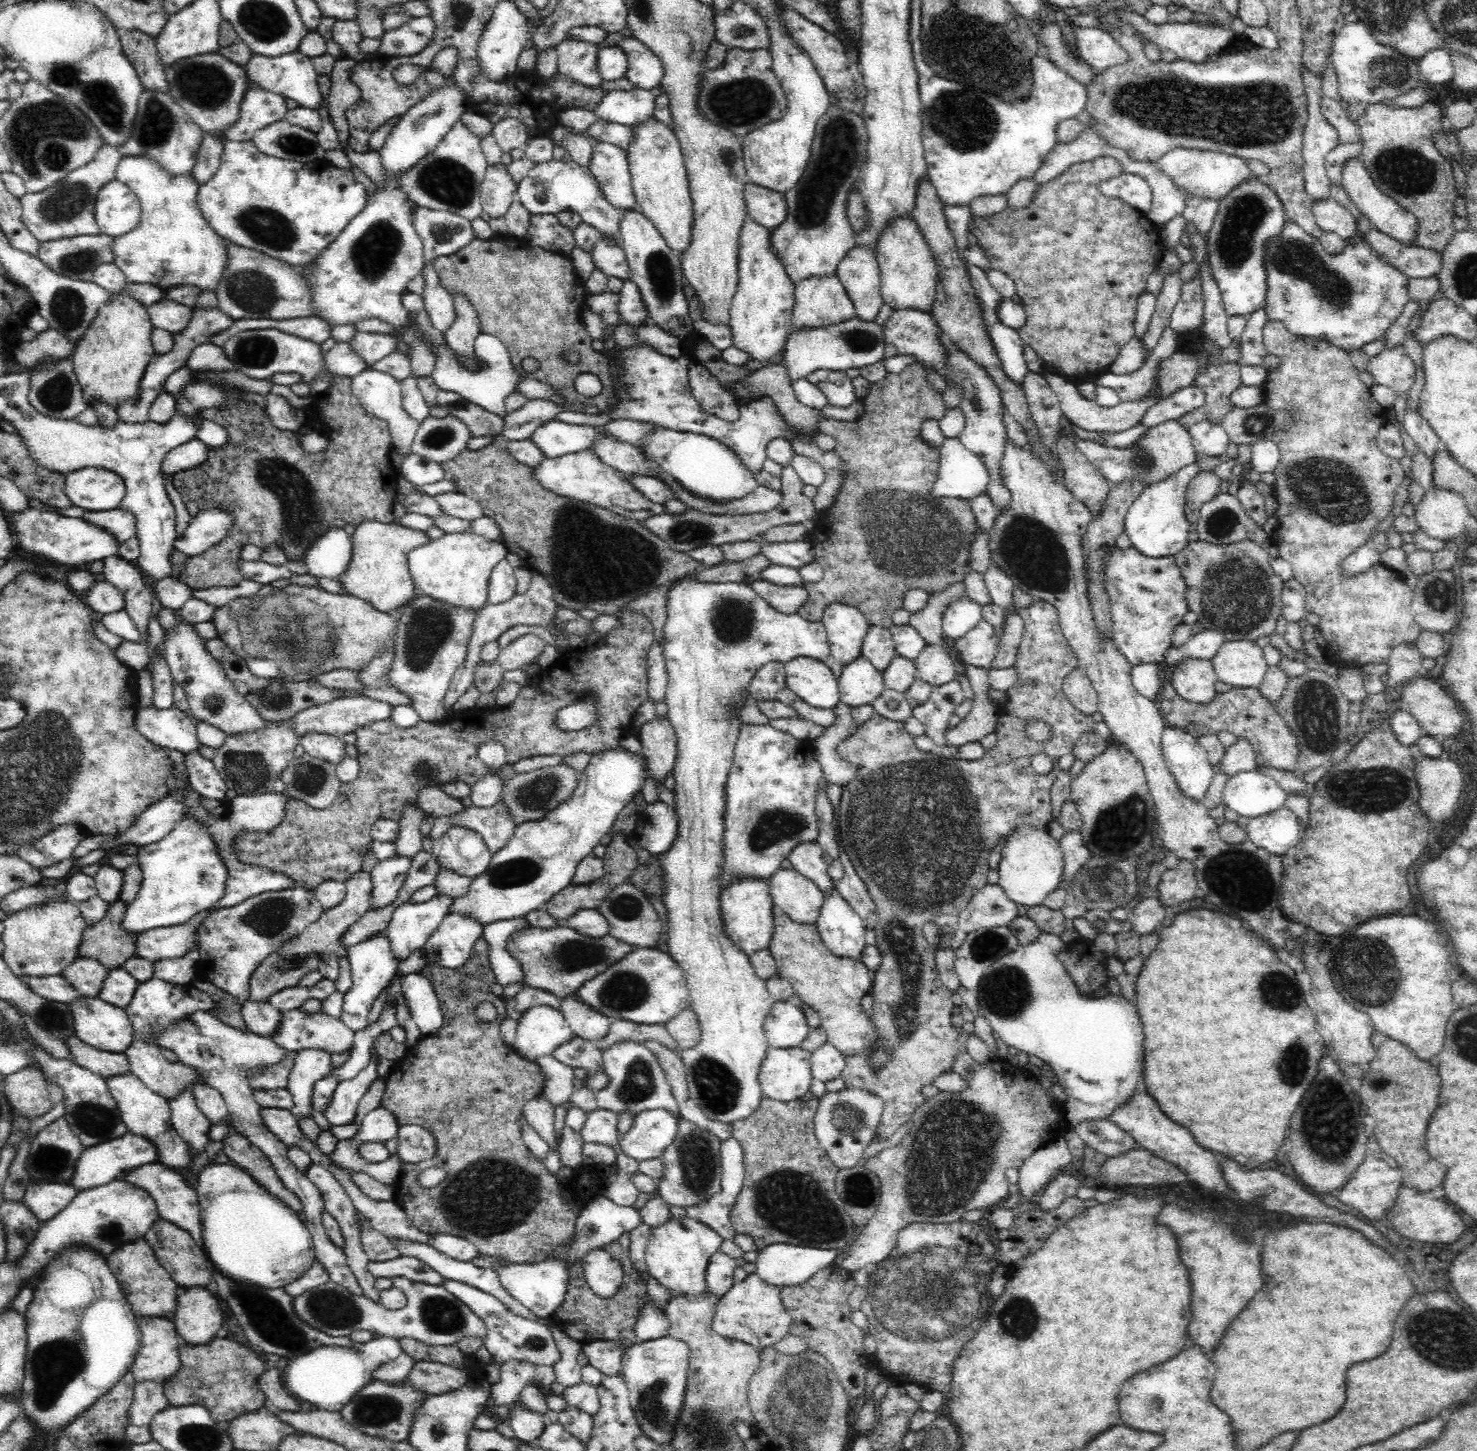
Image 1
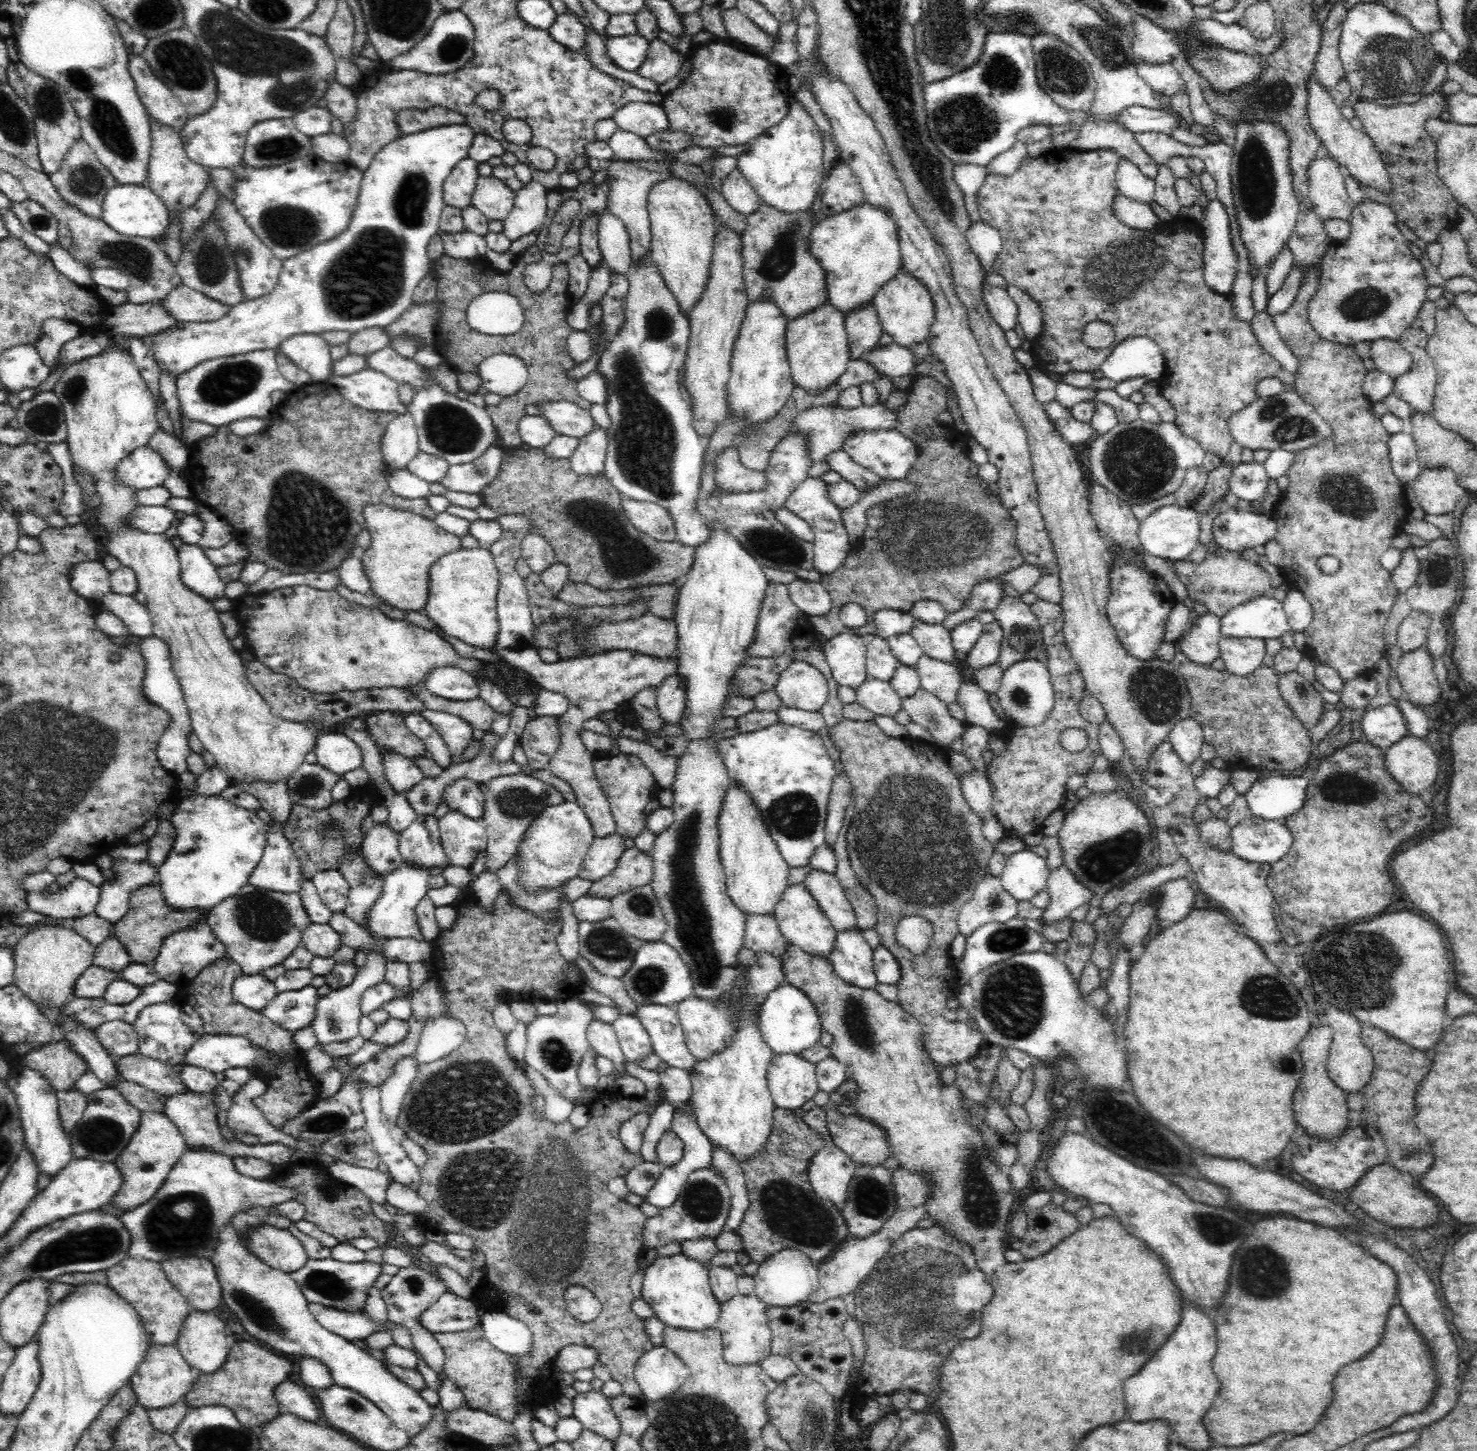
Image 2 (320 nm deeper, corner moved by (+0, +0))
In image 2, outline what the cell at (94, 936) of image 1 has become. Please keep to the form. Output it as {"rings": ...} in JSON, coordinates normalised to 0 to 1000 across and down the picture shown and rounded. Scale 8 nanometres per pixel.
{"rings":[[[106,607],[95,611],[89,613],[87,622],[87,627],[85,631],[76,638],[76,644],[83,650],[85,656],[88,658],[89,664],[96,664],[104,665],[105,660],[107,659],[110,649],[114,646],[116,643],[123,641],[133,640],[137,634],[140,635],[141,629],[131,627],[123,627],[114,626],[111,621],[109,611]]]}

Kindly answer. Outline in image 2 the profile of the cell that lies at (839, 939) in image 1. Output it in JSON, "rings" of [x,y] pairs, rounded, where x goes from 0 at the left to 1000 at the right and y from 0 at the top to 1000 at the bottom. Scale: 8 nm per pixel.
{"rings":[[[583,641],[567,642],[562,659],[564,669],[571,676],[583,682],[592,682],[591,654],[582,644]]]}

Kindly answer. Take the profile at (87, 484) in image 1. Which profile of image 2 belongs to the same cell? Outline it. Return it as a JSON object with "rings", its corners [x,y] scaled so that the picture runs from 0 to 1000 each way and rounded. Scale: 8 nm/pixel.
{"rings":[[[100,307],[92,309],[76,324],[76,328],[81,334],[93,338],[110,335],[114,327],[114,320]]]}

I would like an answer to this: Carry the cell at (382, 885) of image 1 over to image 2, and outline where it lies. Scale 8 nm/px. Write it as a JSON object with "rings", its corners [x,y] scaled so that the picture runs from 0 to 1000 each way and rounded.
{"rings":[[[283,562],[271,573],[270,586],[273,594],[286,599],[294,599],[303,595],[299,584],[297,565],[294,562]]]}

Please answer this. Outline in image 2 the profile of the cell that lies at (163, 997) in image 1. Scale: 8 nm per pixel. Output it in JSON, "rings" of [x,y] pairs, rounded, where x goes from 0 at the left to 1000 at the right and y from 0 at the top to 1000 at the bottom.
{"rings":[[[121,689],[100,693],[89,706],[93,713],[93,727],[118,735],[123,734],[129,722],[140,712],[134,697],[127,690],[123,691]]]}

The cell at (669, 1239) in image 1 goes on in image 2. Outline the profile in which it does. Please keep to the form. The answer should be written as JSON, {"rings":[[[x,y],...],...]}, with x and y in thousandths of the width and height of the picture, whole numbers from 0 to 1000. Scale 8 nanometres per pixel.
{"rings":[[[464,864],[445,866],[436,877],[435,895],[443,903],[443,909],[451,915],[477,917],[485,915],[488,899],[480,886],[480,874]]]}

